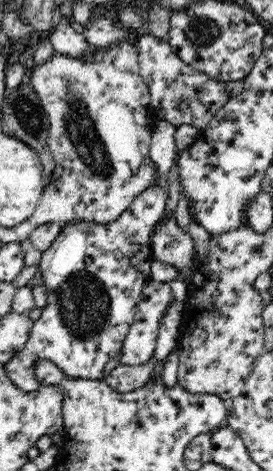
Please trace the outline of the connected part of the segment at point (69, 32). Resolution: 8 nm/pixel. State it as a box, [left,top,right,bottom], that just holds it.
[50,17,92,60]

